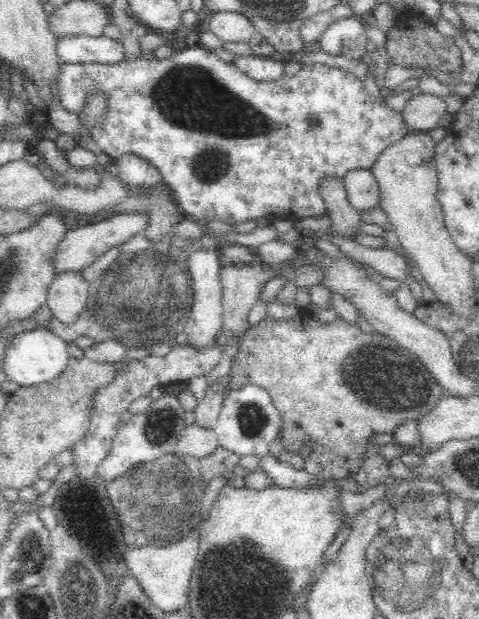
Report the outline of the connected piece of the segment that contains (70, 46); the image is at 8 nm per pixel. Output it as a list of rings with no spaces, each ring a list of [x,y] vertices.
[[[82,35],[61,36],[56,39],[56,58],[60,63],[118,63],[124,60],[125,49],[120,42],[106,37]]]

